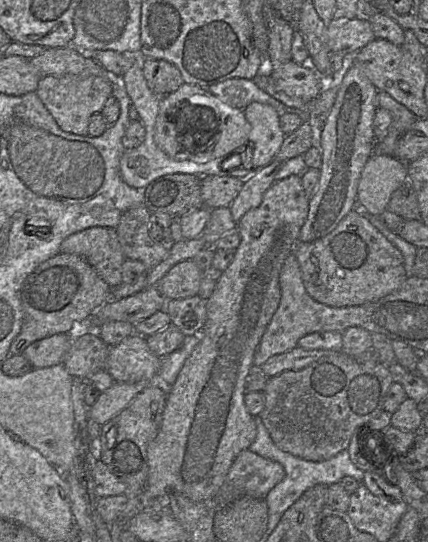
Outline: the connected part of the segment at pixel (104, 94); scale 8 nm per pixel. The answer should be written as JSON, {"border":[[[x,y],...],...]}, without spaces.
{"border":[[[108,74],[91,77],[42,76],[36,93],[63,131],[85,136],[88,135],[90,117],[102,111],[113,87],[114,78]]]}

